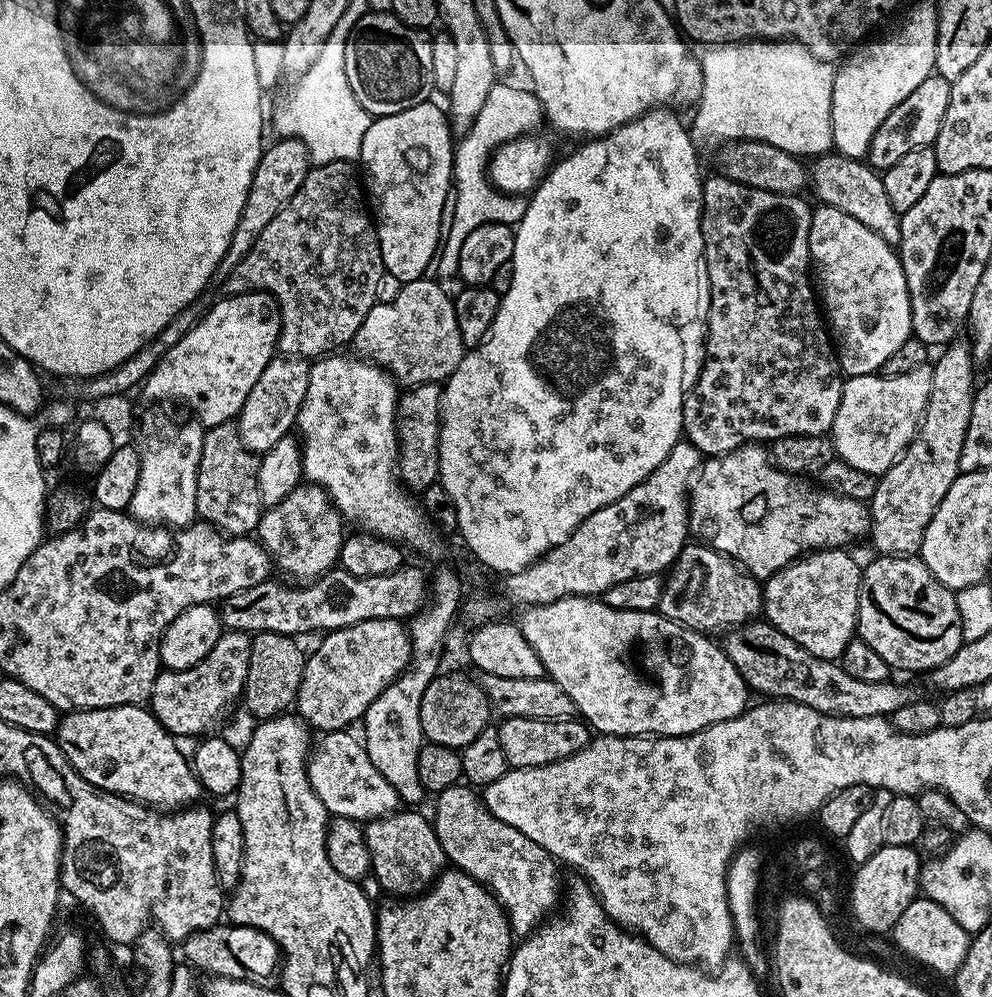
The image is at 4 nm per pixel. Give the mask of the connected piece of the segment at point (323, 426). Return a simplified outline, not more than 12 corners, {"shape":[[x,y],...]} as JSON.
{"shape":[[313,359],[303,479],[424,556],[441,529],[398,475],[396,377]]}

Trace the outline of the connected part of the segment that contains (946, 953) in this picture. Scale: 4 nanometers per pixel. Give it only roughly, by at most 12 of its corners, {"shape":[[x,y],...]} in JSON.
{"shape":[[917,898],[891,939],[912,960],[951,977],[970,933],[938,902]]}

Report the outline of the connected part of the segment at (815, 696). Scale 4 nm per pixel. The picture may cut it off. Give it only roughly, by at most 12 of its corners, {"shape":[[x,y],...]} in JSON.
{"shape":[[763,618],[722,647],[753,693],[826,716],[891,718],[914,698],[862,682]]}

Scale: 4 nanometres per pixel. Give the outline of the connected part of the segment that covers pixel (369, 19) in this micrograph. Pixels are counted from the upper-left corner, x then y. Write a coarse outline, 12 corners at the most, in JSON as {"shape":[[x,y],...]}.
{"shape":[[391,11],[349,27],[346,82],[369,117],[433,95],[429,37]]}

